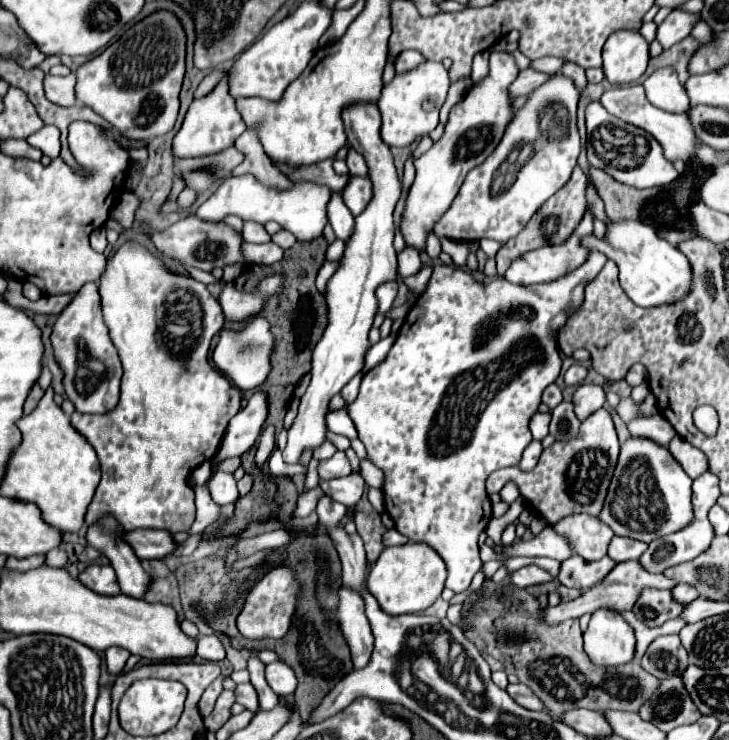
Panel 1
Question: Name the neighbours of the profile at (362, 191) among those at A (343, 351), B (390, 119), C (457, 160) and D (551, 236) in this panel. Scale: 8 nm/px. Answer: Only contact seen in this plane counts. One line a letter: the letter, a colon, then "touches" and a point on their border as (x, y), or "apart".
A: touches (371, 198)
B: apart
C: apart
D: apart

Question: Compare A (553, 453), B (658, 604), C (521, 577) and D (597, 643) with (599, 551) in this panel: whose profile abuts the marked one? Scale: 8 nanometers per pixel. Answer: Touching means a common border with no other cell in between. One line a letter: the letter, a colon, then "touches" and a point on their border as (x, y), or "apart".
A: touches (574, 513)
B: apart
C: apart
D: apart

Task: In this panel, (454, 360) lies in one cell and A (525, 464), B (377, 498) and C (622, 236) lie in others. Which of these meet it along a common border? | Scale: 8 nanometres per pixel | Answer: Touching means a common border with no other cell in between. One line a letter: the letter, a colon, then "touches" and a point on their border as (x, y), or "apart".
A: touches (523, 452)
B: touches (383, 499)
C: touches (602, 252)

